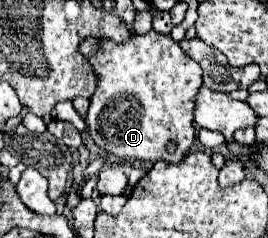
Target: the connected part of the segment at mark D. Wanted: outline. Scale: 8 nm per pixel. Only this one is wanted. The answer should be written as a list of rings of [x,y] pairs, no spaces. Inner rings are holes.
[[[150,30],[144,36],[134,34],[126,44],[114,44],[110,40],[102,40],[102,50],[88,58],[94,64],[94,70],[100,78],[100,84],[90,98],[90,108],[86,114],[86,124],[92,140],[96,146],[122,162],[150,162],[156,164],[158,160],[178,164],[188,154],[192,144],[196,142],[196,126],[194,126],[194,108],[196,108],[196,96],[202,88],[202,70],[200,64],[194,62],[188,54],[182,52],[182,48],[170,38],[162,36],[154,30]],[[174,140],[178,144],[178,150],[174,154],[168,154],[164,150],[164,144]]]

